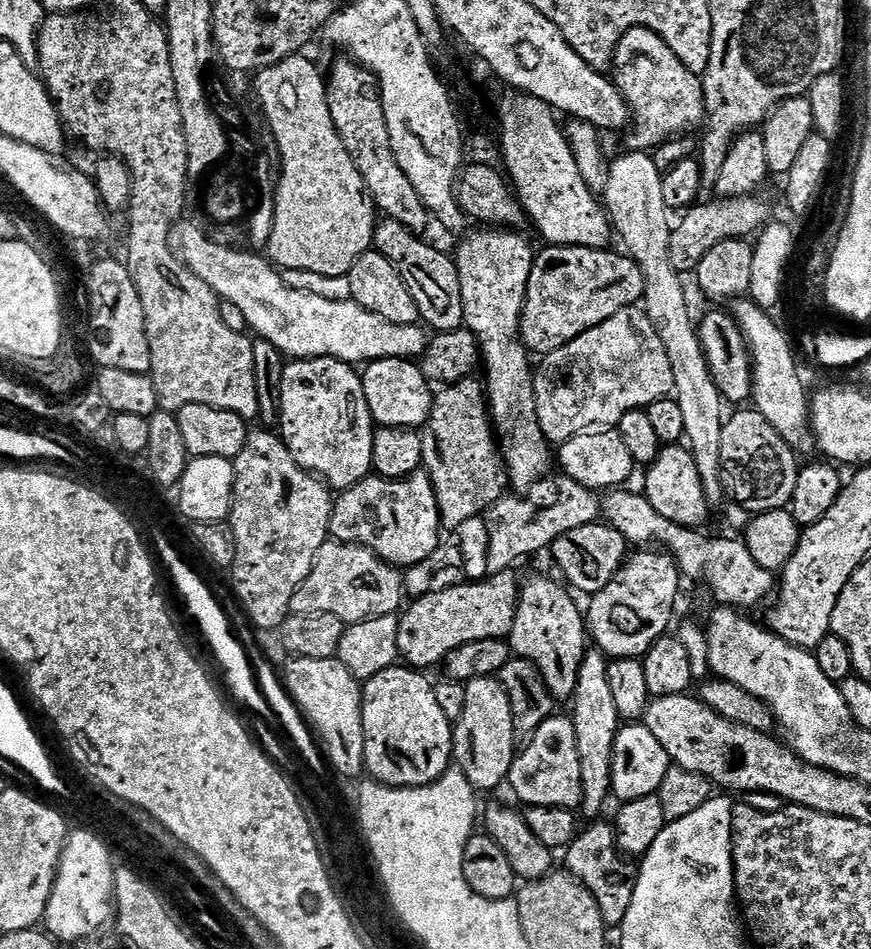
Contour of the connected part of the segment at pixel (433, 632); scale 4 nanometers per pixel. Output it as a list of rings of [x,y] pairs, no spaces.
[[[509,570],[476,580],[473,584],[465,582],[441,593],[413,599],[400,616],[400,660],[413,669],[428,670],[431,664],[439,665],[454,650],[458,650],[458,646],[466,646],[466,642],[478,642],[482,638],[508,638],[514,626],[516,603],[520,596],[514,573]]]

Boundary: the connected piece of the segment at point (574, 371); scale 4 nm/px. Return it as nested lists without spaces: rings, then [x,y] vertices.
[[[640,306],[606,318],[539,363],[534,372],[536,417],[546,439],[556,446],[589,430],[611,429],[626,414],[669,399],[676,390],[670,354]]]

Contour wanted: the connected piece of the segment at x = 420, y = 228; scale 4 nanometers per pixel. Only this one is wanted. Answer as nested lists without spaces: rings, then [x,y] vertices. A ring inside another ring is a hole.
[[[345,58],[333,62],[332,73],[327,73],[326,83],[330,118],[334,118],[334,126],[338,130],[338,138],[342,138],[342,146],[346,146],[346,154],[354,158],[354,166],[358,166],[358,174],[362,174],[372,203],[387,219],[402,222],[402,226],[410,232],[424,234],[430,225],[430,213],[422,198],[418,198],[418,190],[410,186],[410,178],[402,174],[398,158],[394,158],[394,150],[390,146],[390,126],[386,126],[376,76],[364,65]]]

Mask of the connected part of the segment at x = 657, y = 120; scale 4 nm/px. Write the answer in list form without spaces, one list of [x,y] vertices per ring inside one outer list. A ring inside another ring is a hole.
[[[631,28],[621,38],[614,57],[614,83],[628,104],[634,123],[627,133],[627,147],[634,152],[656,150],[673,138],[692,134],[705,123],[704,82],[649,28]]]

